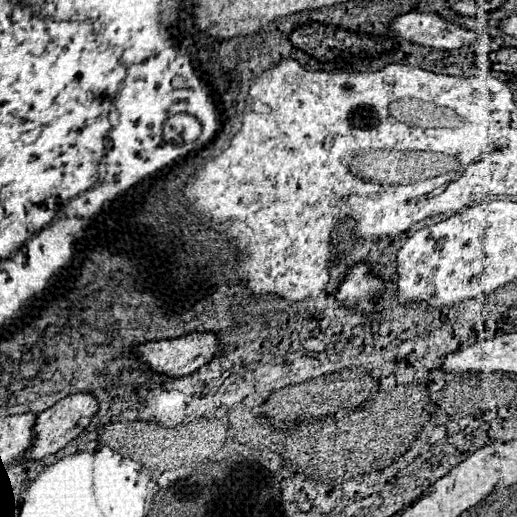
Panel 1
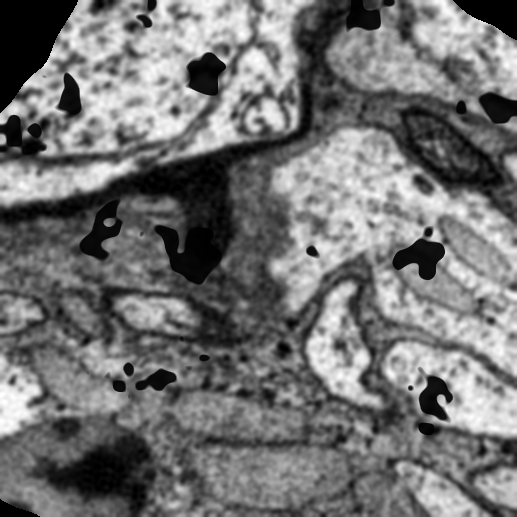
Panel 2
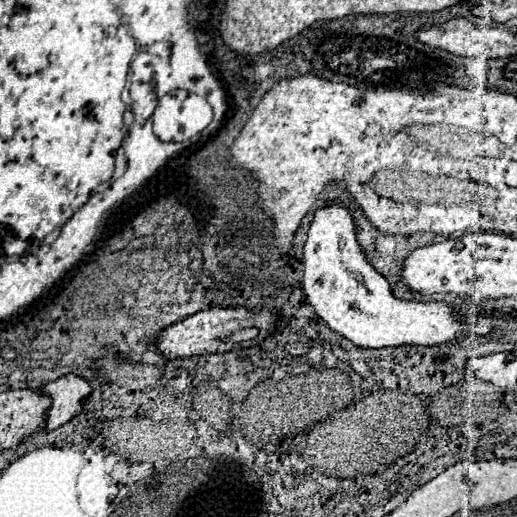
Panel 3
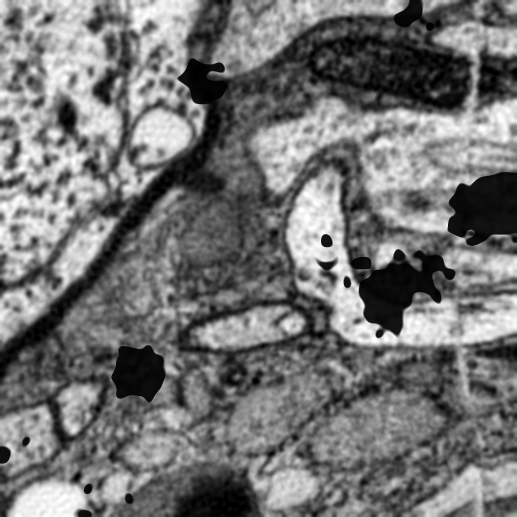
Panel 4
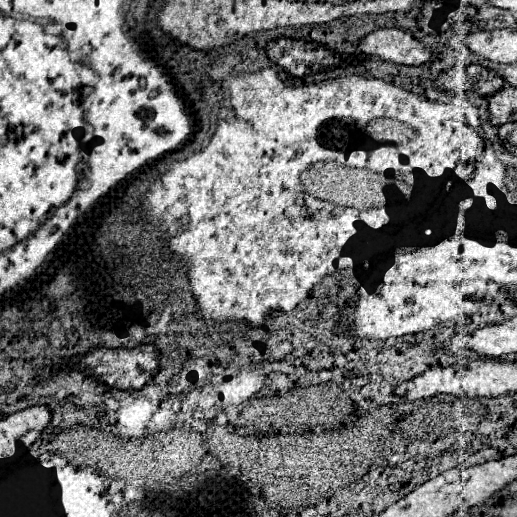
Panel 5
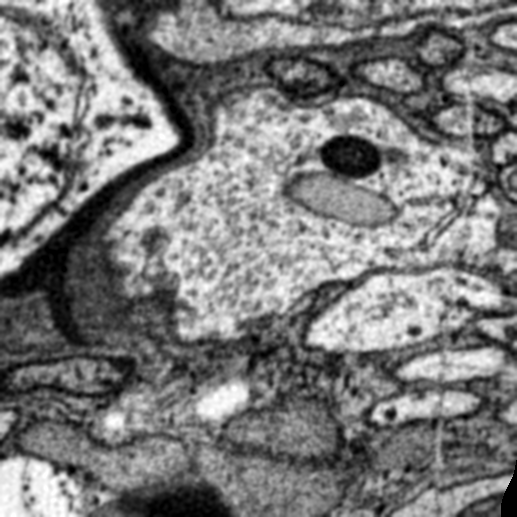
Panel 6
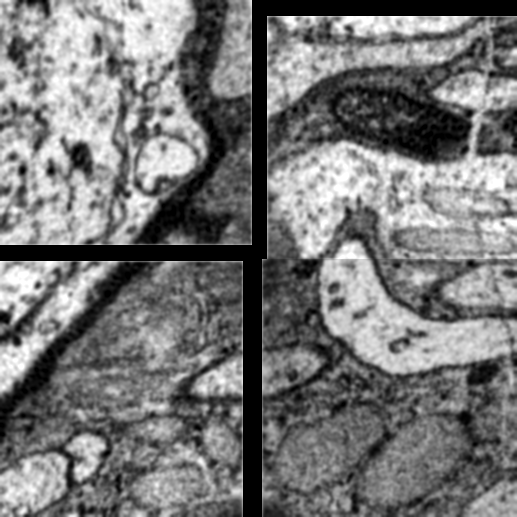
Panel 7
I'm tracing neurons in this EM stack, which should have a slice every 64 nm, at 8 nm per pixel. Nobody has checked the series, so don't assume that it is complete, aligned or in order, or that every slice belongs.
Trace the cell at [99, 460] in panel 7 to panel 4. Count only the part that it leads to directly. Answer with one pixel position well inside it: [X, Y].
[76, 408]

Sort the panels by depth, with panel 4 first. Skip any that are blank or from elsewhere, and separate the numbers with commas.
4, 7, 3, 2, 1, 5, 6

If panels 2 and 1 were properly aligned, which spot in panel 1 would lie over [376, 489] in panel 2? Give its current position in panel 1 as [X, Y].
[467, 389]

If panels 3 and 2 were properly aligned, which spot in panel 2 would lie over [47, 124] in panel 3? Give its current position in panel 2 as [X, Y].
[153, 66]

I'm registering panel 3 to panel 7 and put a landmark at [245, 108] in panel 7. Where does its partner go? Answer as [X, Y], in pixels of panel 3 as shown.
[258, 68]

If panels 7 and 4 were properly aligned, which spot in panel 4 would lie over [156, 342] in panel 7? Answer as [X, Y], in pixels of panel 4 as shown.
[139, 294]

